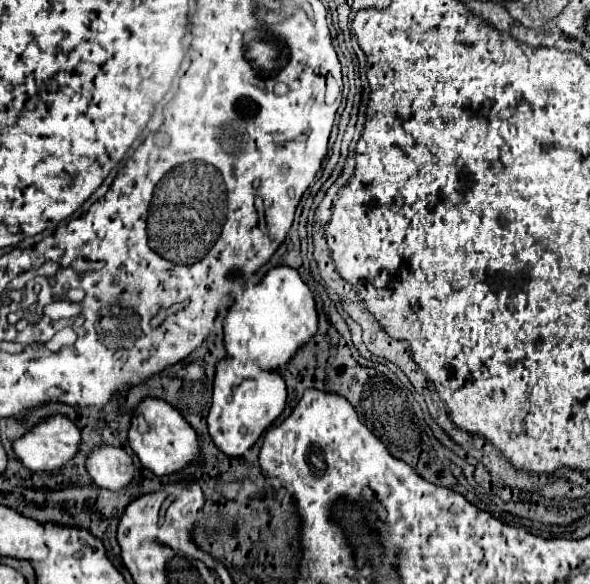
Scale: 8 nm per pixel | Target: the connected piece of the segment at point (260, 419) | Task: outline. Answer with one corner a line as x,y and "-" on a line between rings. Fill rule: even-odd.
228,356
217,364
213,404
207,416
209,436
215,446
227,456
243,456
257,438
279,418
285,410
287,394
279,372
265,372
257,366
243,364
239,358

